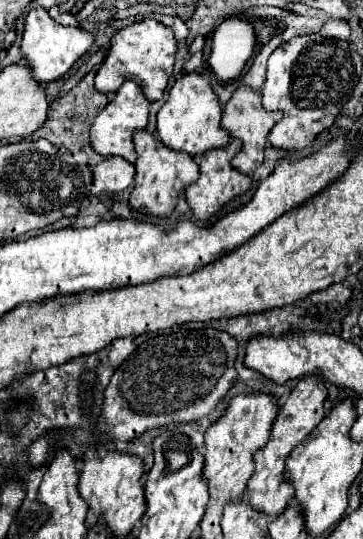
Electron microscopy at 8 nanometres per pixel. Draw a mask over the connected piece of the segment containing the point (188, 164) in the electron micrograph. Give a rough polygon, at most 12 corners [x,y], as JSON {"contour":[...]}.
{"contour":[[148,130],[138,152],[130,206],[170,216],[198,178],[192,156]]}

